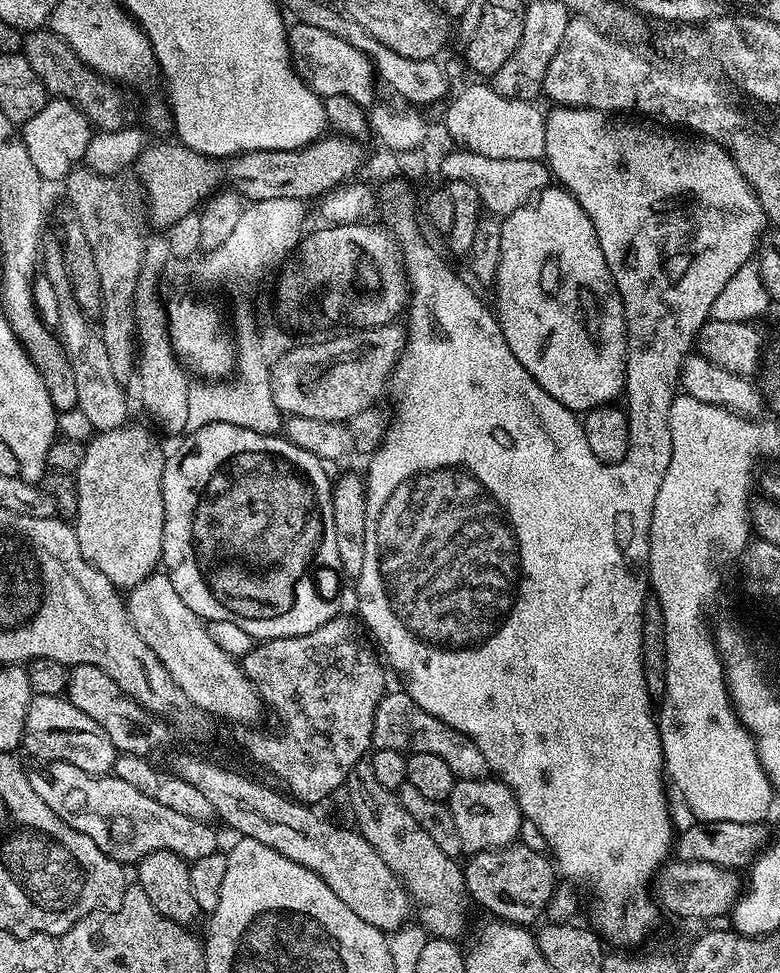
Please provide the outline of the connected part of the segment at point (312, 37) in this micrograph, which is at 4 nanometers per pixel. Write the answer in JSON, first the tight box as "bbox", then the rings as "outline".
{"bbox":[287,21,375,108],"outline":[[[297,21],[287,29],[288,50],[293,67],[311,88],[322,98],[332,95],[344,95],[357,105],[368,108],[373,105],[375,68],[368,56],[344,39],[335,38],[318,26],[307,26]]]}

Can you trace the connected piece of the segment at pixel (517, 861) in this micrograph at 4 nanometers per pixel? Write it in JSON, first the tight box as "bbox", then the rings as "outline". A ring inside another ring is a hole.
{"bbox":[462,842,558,926],"outline":[[[513,842],[505,848],[473,852],[467,859],[462,864],[464,888],[469,897],[475,903],[477,900],[488,914],[521,926],[532,926],[540,915],[545,915],[552,894],[558,886],[557,869],[545,853]]]}

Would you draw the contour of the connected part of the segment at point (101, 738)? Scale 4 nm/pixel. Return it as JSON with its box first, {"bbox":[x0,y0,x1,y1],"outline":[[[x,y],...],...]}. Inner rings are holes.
{"bbox":[22,695,118,776],"outline":[[[33,695],[26,710],[22,748],[36,759],[33,761],[70,762],[70,766],[78,766],[78,770],[86,770],[91,776],[109,775],[118,755],[110,734],[106,734],[94,718],[86,718],[86,714],[63,695]]]}

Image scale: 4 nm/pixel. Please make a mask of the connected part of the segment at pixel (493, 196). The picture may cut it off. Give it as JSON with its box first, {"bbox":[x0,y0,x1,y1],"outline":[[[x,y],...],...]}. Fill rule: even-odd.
{"bbox":[439,150,552,218],"outline":[[[453,150],[439,169],[447,181],[464,181],[477,191],[481,207],[491,215],[503,218],[525,204],[531,203],[552,180],[548,166],[539,160],[494,159],[469,150]]]}

